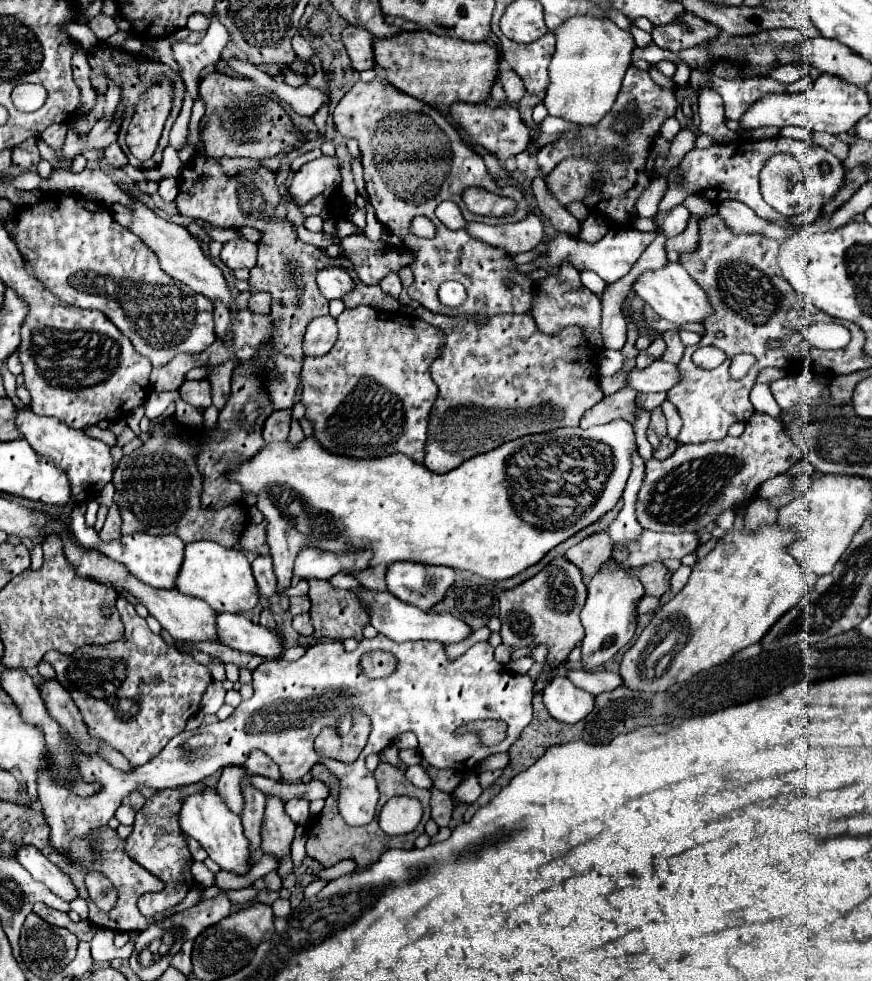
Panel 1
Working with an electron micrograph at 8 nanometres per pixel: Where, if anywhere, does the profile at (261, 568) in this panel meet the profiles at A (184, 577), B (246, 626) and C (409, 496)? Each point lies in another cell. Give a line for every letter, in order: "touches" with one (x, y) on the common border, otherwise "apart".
A: touches (255, 581)
B: apart
C: touches (274, 573)

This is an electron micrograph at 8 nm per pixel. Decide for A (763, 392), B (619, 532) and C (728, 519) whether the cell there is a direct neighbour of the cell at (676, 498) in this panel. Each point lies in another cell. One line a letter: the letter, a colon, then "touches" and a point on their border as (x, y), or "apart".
A: touches (767, 413)
B: touches (637, 498)
C: touches (724, 510)

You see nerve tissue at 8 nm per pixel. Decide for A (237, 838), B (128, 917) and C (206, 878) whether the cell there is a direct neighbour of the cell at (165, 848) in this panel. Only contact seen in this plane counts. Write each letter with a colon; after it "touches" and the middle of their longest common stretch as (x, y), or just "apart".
A: touches (180, 807)
B: touches (142, 866)
C: touches (193, 877)

